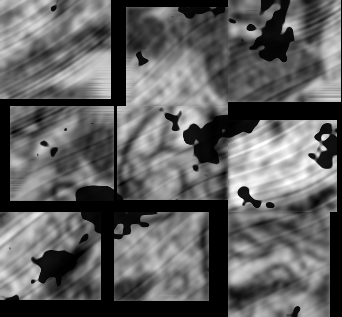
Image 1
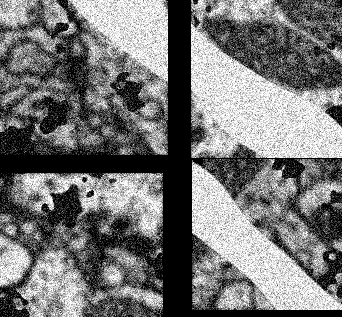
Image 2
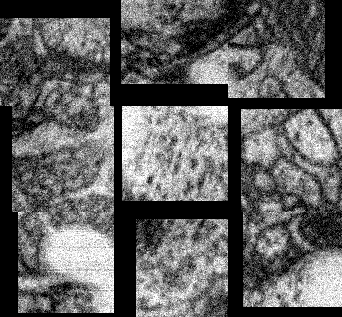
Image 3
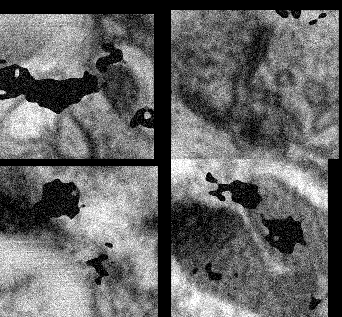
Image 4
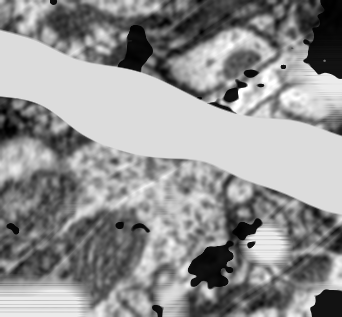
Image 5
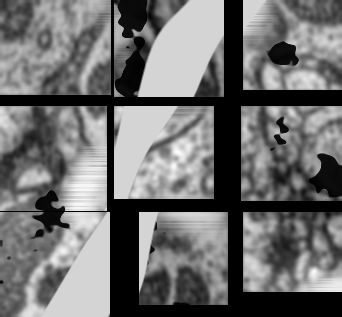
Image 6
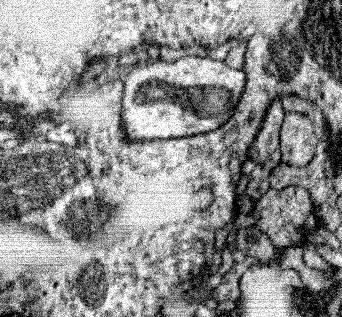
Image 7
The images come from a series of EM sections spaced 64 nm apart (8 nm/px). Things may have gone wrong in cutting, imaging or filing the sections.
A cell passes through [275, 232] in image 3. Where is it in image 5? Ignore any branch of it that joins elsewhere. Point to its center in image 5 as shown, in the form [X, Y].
[261, 279]

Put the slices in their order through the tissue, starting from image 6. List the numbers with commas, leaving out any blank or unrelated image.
6, 7, 1, 2, 4, 5, 3

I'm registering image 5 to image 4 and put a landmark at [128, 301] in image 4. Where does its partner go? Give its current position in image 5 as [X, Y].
[33, 111]

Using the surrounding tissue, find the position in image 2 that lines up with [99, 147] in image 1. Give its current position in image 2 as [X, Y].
[234, 169]

